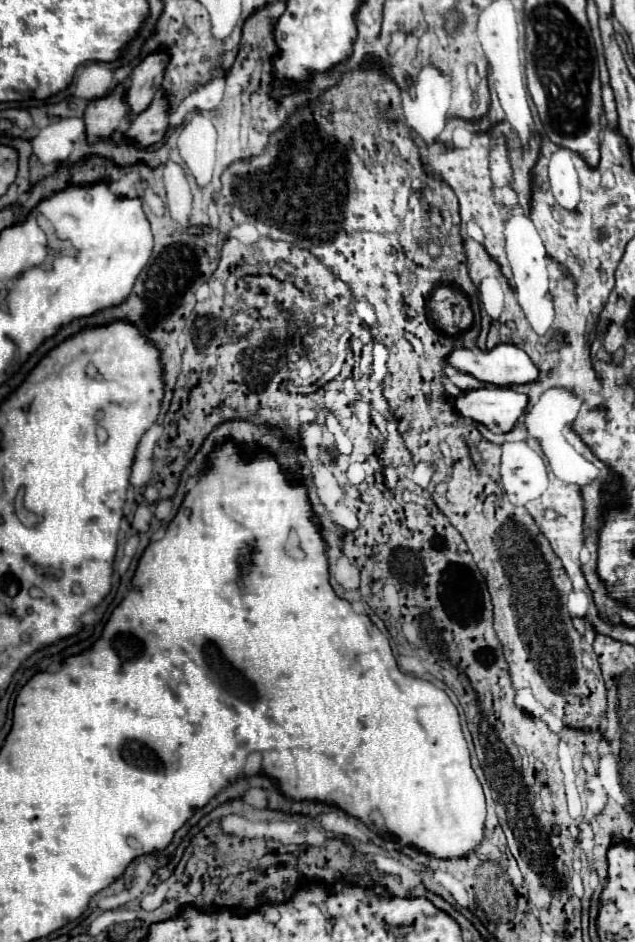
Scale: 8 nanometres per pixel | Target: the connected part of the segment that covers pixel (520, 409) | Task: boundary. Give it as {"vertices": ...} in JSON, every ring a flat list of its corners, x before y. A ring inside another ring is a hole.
{"vertices":[[481,388,465,390,455,396,455,408,475,422,485,424,495,434,505,434,515,428,523,416,529,398,511,388]]}

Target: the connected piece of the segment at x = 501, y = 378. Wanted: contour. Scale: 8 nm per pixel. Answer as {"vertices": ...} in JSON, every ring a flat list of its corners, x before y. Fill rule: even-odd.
{"vertices":[[499,344,493,350,485,350,485,352,479,348,459,348,447,356,447,364,461,372,467,372,483,382,491,382,497,386,527,384,527,382,535,382,539,378,539,368,533,364,533,360,527,356,527,352,513,344]]}

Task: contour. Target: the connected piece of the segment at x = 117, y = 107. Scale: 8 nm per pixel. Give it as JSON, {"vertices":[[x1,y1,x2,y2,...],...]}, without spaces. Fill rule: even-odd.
{"vertices":[[117,84,111,94,91,100,85,110,85,124,87,124,87,138,89,142,95,142,99,138,111,136,121,120,127,116,127,102,125,102,125,86]]}

